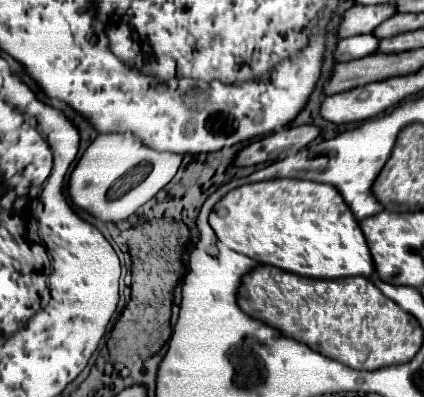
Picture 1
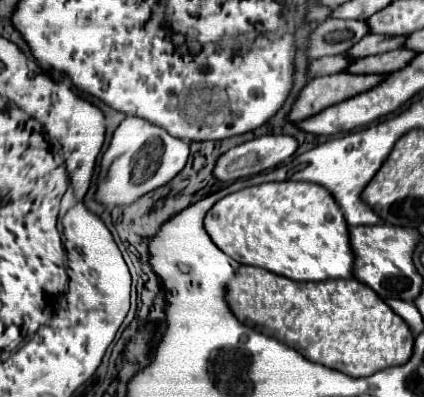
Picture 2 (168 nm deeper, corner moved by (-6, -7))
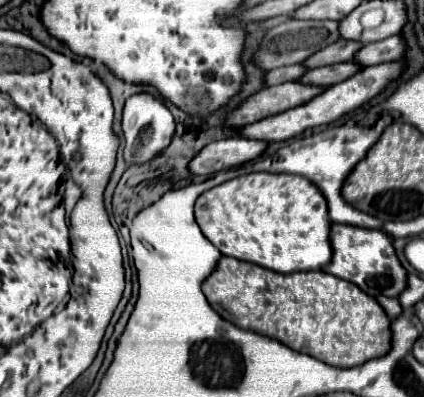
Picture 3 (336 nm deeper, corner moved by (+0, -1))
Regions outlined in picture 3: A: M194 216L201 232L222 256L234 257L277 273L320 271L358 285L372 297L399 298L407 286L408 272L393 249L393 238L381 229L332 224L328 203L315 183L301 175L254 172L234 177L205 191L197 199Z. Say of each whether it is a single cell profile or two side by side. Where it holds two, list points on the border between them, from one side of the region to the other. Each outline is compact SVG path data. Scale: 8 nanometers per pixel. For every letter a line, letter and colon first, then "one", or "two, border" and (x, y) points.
A: two, border (332, 224), (329, 231), (332, 256), (329, 262), (321, 269)

